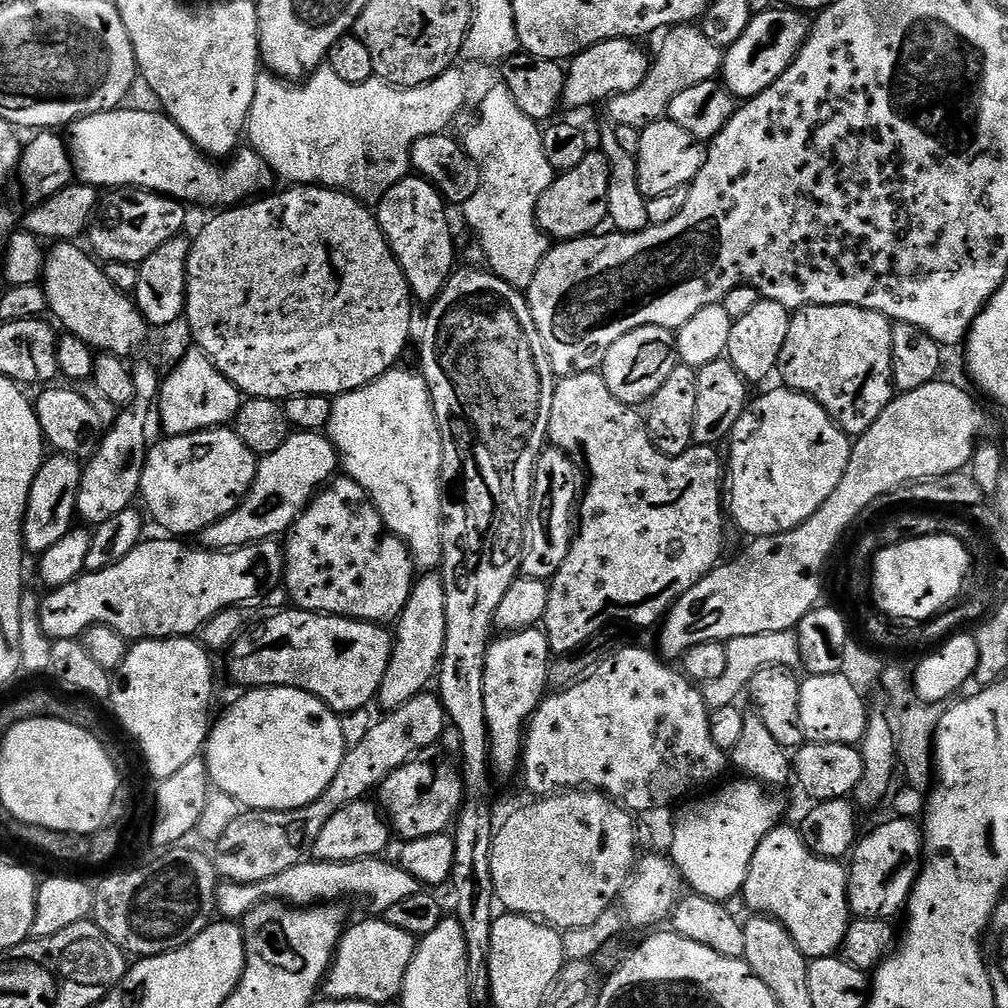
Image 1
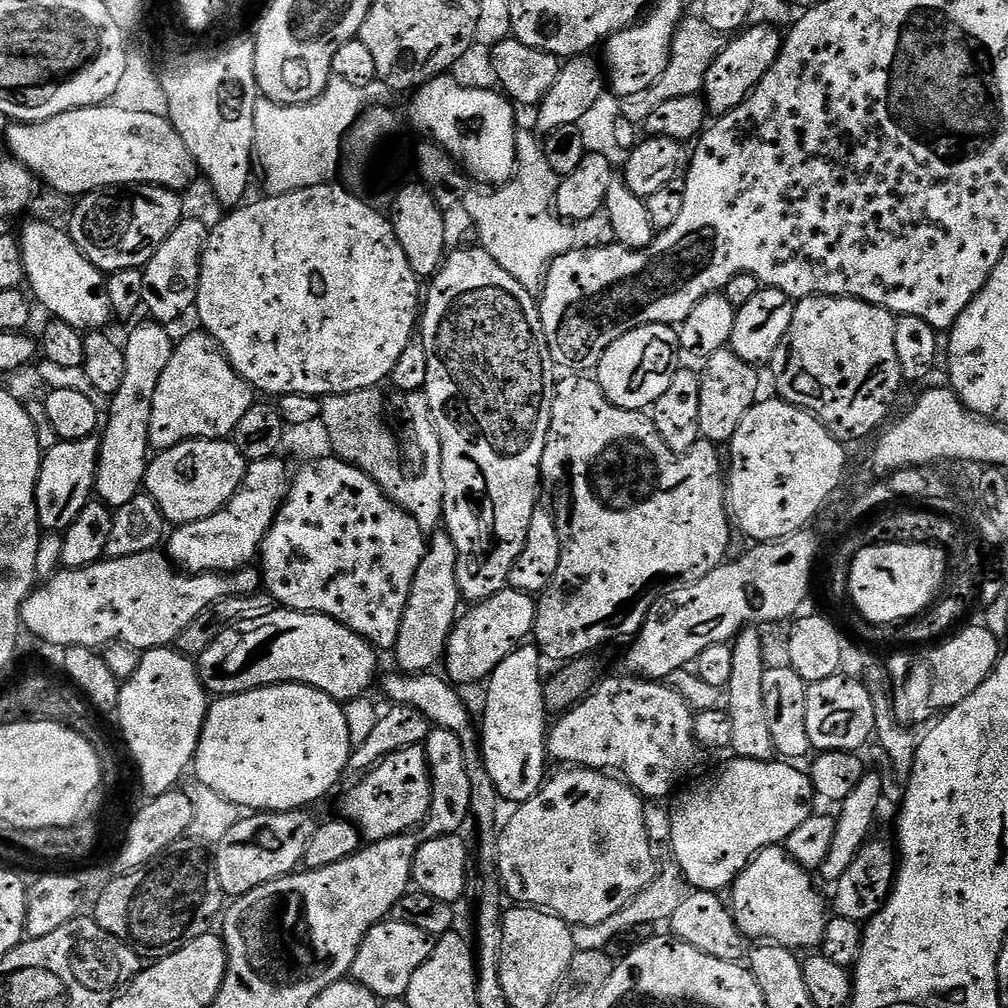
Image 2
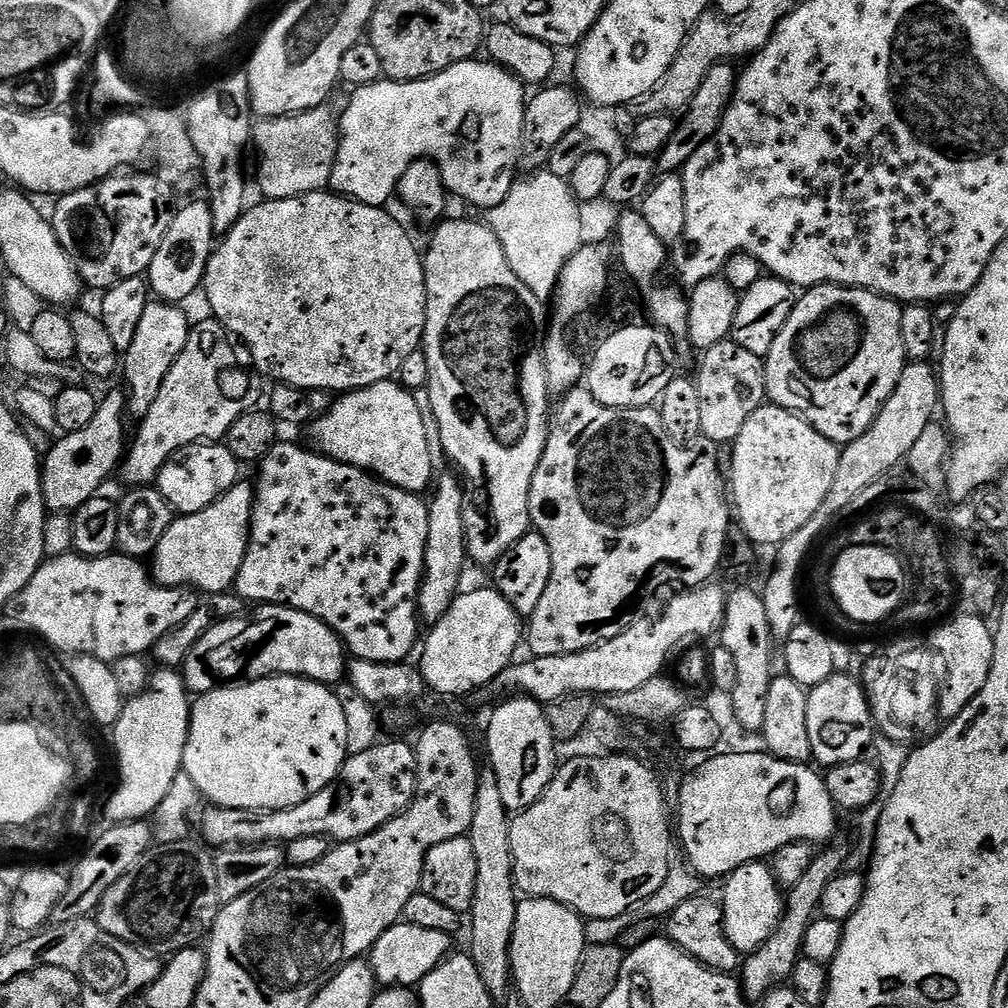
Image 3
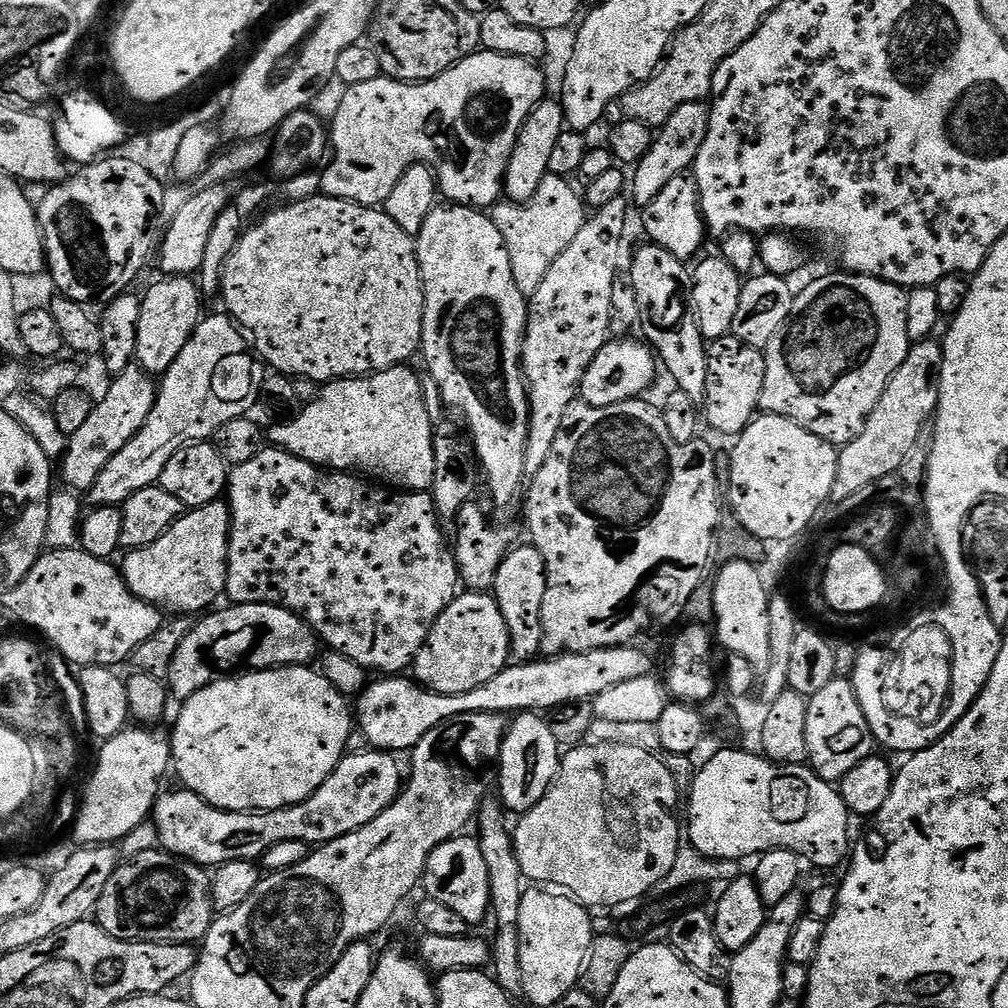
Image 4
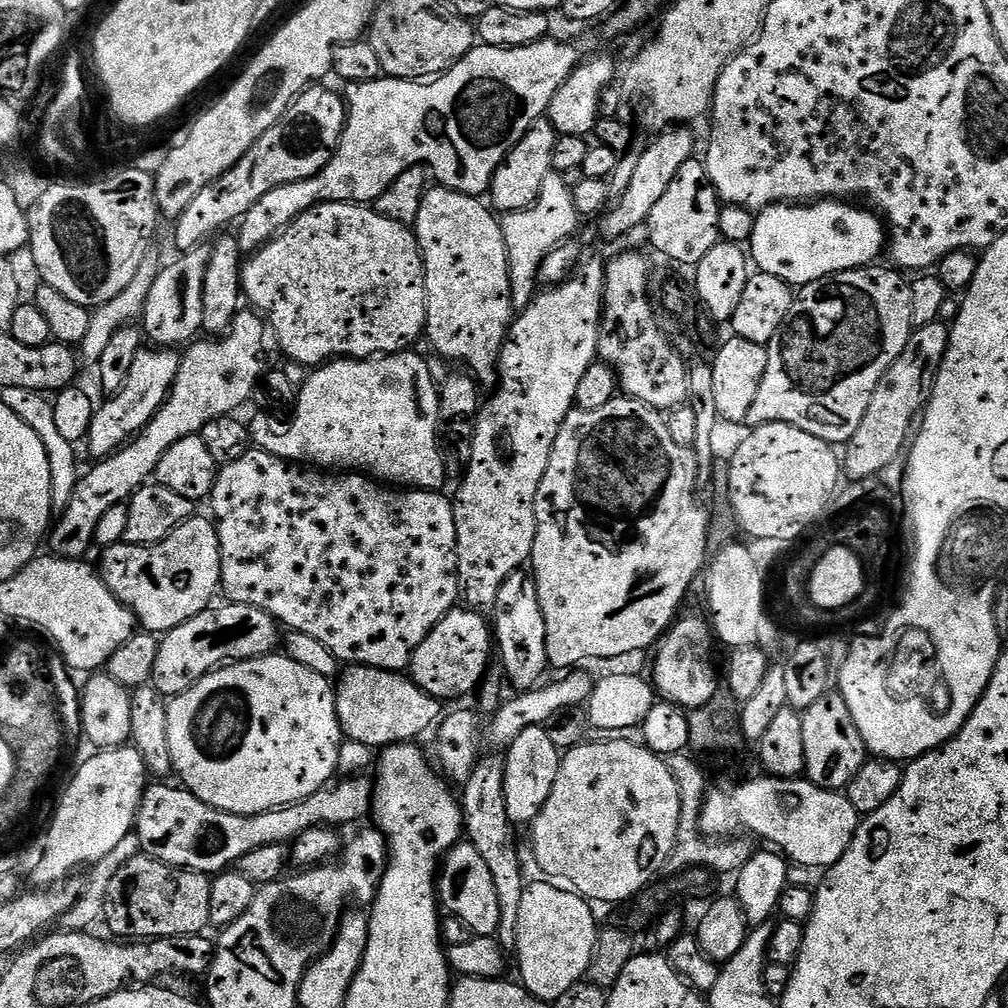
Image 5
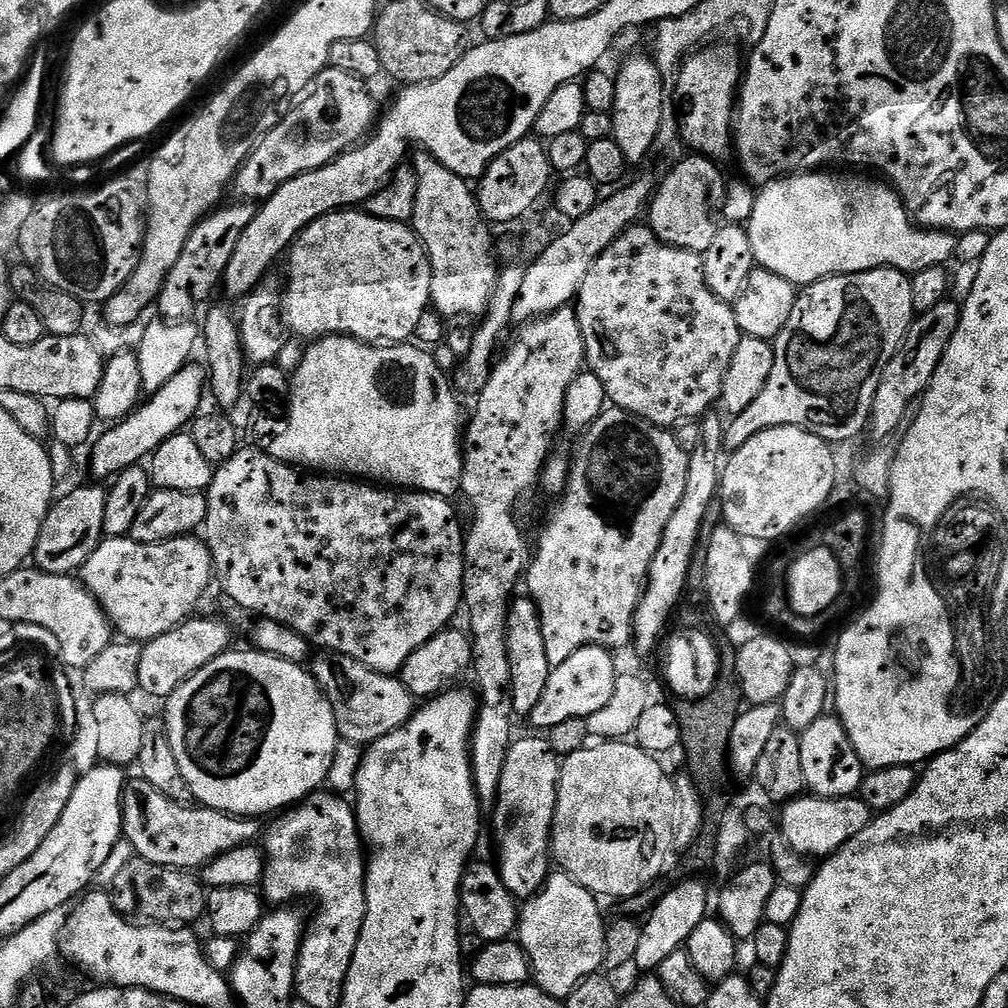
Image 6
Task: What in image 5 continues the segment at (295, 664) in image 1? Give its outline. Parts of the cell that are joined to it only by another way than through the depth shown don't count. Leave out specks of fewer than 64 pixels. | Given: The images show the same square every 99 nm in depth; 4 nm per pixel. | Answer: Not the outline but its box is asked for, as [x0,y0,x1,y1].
[150,602,282,697]

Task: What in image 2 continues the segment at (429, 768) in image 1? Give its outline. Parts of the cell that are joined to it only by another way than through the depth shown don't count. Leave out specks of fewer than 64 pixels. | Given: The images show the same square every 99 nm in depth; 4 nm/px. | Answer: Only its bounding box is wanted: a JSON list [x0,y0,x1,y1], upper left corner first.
[338,744,432,844]

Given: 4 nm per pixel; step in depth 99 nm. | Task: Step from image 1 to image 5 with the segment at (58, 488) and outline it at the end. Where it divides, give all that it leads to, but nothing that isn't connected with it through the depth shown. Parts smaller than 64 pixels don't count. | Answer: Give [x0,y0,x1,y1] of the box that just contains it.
[86,347,181,458]

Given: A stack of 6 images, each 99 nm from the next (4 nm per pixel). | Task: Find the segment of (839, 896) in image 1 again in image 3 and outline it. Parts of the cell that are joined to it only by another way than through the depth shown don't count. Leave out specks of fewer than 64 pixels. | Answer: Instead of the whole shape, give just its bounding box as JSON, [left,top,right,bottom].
[722,860,786,954]

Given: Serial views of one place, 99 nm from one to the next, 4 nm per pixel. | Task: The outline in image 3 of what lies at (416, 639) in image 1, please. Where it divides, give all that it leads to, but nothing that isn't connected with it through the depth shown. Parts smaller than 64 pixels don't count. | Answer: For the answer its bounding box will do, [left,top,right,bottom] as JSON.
[416,471,468,625]

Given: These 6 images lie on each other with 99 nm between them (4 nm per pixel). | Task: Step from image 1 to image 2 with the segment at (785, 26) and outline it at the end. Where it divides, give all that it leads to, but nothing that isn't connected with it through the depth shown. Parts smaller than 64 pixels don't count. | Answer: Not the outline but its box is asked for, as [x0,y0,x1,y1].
[702,25,782,118]

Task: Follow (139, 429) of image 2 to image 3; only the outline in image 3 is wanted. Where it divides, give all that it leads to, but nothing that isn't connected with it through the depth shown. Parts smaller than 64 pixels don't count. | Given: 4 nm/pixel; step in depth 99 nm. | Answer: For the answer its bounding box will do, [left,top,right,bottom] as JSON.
[122,302,190,418]

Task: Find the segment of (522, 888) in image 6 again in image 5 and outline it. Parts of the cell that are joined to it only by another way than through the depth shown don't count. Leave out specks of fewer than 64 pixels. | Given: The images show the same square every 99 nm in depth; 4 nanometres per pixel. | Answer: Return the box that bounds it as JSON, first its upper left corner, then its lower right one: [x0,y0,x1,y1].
[504,727,562,825]

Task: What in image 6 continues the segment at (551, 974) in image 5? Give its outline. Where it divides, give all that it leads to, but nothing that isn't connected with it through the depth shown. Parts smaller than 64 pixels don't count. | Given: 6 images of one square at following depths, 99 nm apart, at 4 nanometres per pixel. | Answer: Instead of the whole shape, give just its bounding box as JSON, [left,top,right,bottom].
[518,870,606,1001]

